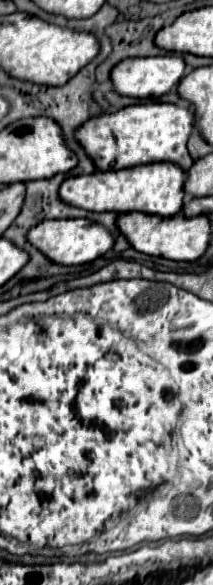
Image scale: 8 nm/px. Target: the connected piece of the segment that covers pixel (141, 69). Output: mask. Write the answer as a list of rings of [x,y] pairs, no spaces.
[[[152,56],[122,60],[112,70],[118,94],[132,98],[158,100],[184,78],[186,62],[180,56]]]

